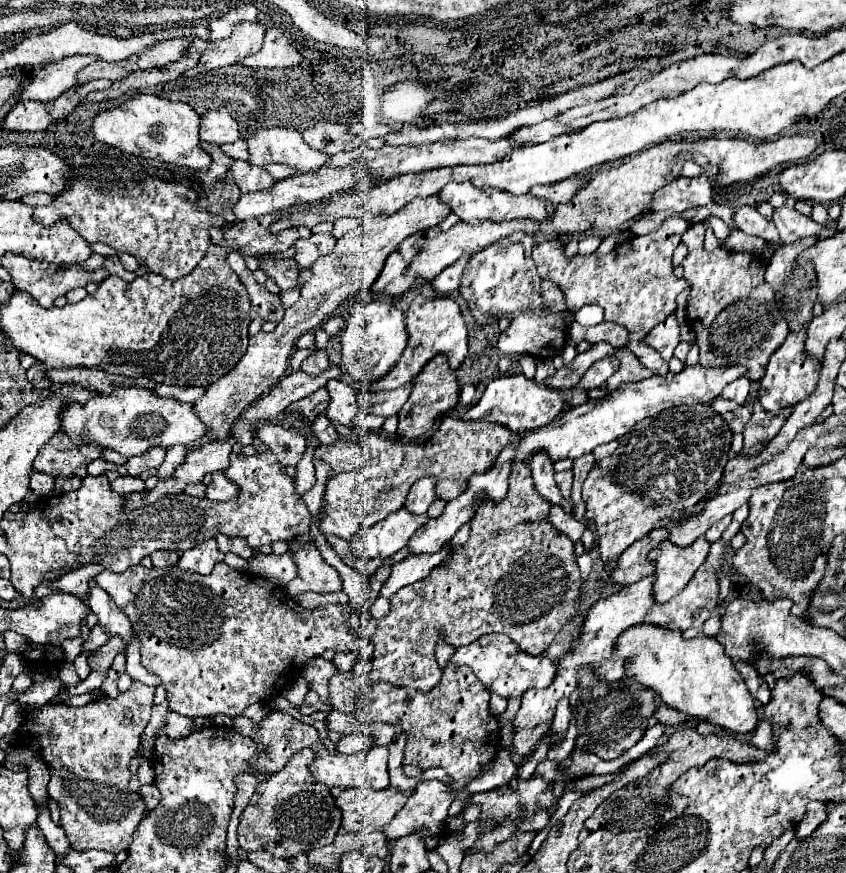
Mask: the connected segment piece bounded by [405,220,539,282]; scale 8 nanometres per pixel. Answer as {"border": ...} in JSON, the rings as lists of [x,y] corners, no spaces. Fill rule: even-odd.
{"border":[[[479,220],[475,224],[463,224],[463,222],[457,222],[451,230],[447,232],[439,232],[437,238],[425,242],[421,246],[421,250],[415,254],[415,258],[409,262],[409,270],[405,270],[405,274],[413,276],[413,278],[421,278],[425,282],[433,280],[441,270],[445,270],[447,266],[451,266],[453,262],[457,262],[465,252],[479,252],[483,250],[485,246],[513,234],[513,232],[525,232],[525,234],[535,234],[539,230],[539,222],[535,220],[509,220],[509,222],[501,222],[501,224],[495,224],[495,222],[489,222],[489,220]]]}

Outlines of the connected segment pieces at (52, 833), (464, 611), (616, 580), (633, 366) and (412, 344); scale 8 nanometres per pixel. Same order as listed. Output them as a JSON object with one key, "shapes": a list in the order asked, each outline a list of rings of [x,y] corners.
{"shapes":[[[[41,810],[39,818],[37,818],[37,826],[41,828],[47,844],[57,852],[57,854],[65,854],[69,850],[69,840],[65,836],[65,830],[61,830],[61,826],[57,826],[51,816],[49,810]]],[[[513,462],[509,476],[509,492],[503,502],[483,502],[471,520],[469,540],[453,548],[447,558],[431,570],[431,574],[415,584],[397,590],[391,600],[391,612],[385,618],[365,624],[363,634],[375,644],[373,670],[369,682],[385,680],[395,686],[411,686],[417,690],[431,690],[442,676],[435,658],[437,634],[445,634],[445,642],[465,646],[485,634],[507,634],[523,652],[541,654],[555,638],[555,634],[577,614],[581,606],[581,572],[577,554],[569,536],[553,528],[543,514],[549,512],[545,498],[533,498],[537,490],[525,462]]],[[[643,538],[635,544],[631,544],[619,558],[617,566],[611,572],[613,584],[629,586],[641,580],[643,576],[653,574],[653,562],[649,562],[651,548],[643,548]]],[[[627,348],[621,350],[619,362],[621,362],[619,370],[605,382],[607,390],[615,390],[623,382],[637,382],[637,380],[649,378],[653,374],[651,370],[647,370],[645,366],[641,366],[641,362],[635,358],[635,354],[631,350],[627,350]]],[[[417,296],[411,308],[407,310],[407,332],[409,332],[409,344],[397,366],[377,382],[359,384],[361,390],[393,390],[403,384],[409,384],[423,370],[423,366],[439,352],[447,356],[451,370],[457,370],[467,356],[467,328],[461,318],[461,310],[455,304],[455,300],[447,296],[439,296],[439,298]]]]}

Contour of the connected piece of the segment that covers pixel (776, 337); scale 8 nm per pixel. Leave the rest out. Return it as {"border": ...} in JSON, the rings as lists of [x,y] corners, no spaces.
{"border":[[[695,222],[689,226],[689,230],[683,234],[683,244],[687,246],[689,254],[683,260],[685,280],[691,284],[689,300],[687,300],[687,318],[691,324],[691,330],[697,336],[699,346],[699,364],[705,368],[713,366],[743,366],[747,370],[747,380],[761,380],[765,376],[765,366],[771,358],[771,354],[785,342],[789,328],[787,322],[781,318],[781,312],[775,304],[773,288],[763,280],[765,264],[761,256],[755,254],[731,254],[723,248],[717,248],[713,252],[707,252],[703,248],[703,222]]]}

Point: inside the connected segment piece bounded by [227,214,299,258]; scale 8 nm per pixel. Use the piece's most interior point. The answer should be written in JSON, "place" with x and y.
{"place":[254,239]}

